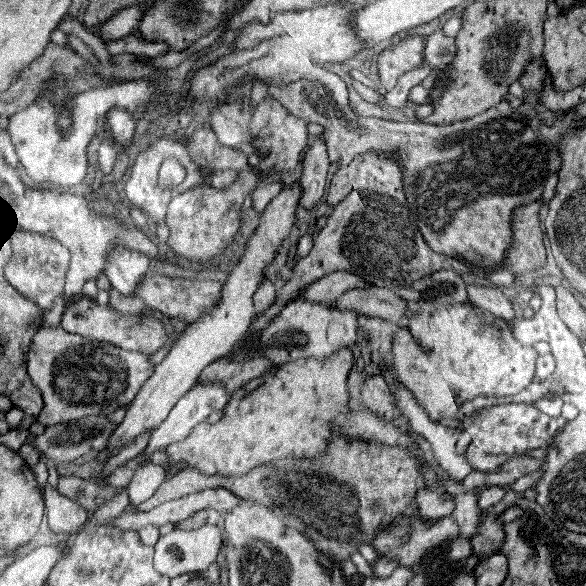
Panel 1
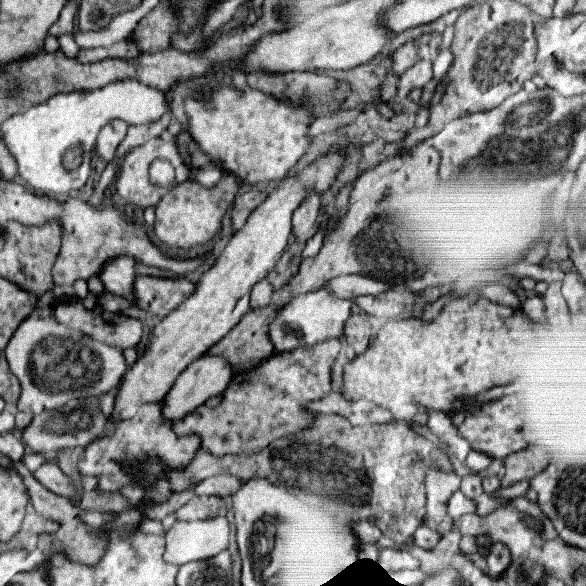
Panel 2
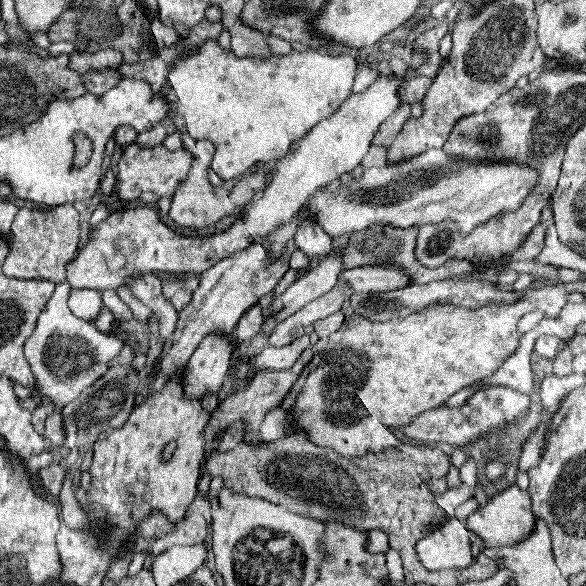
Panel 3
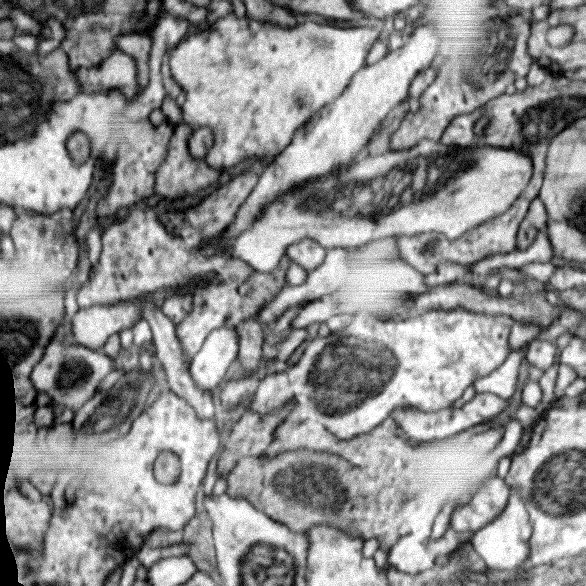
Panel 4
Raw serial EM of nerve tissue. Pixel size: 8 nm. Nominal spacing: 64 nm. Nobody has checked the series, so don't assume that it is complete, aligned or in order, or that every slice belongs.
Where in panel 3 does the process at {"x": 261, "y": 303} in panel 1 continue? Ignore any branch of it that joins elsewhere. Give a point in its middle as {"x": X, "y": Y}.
{"x": 252, "y": 324}

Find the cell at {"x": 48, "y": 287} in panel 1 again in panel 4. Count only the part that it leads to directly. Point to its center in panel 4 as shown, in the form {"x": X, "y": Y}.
{"x": 47, "y": 250}

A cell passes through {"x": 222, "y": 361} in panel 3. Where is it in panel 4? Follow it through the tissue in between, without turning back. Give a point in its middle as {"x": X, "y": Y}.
{"x": 209, "y": 367}

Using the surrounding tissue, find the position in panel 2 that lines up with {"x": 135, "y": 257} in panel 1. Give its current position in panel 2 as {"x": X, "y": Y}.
{"x": 125, "y": 251}

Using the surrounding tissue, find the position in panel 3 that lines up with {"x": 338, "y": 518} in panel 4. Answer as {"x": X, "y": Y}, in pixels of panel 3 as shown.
{"x": 343, "y": 508}

